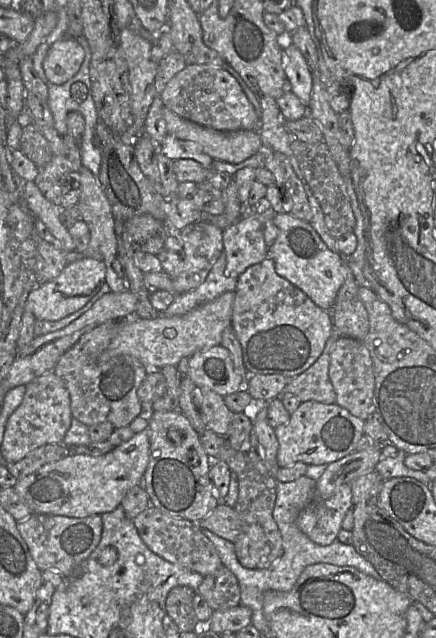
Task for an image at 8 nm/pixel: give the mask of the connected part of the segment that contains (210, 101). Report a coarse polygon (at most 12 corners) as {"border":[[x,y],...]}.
{"border":[[187,64],[161,93],[166,108],[220,131],[260,118],[224,68]]}

